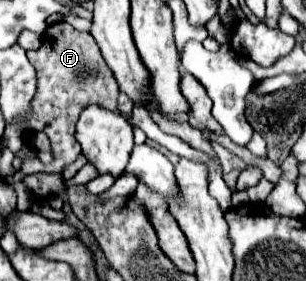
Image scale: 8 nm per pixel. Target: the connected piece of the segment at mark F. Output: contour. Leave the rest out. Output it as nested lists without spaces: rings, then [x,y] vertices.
[[[65,21],[51,25],[43,35],[41,49],[27,51],[27,57],[37,69],[37,93],[31,109],[31,129],[39,129],[49,137],[53,147],[53,163],[59,161],[57,167],[65,169],[81,153],[81,145],[77,145],[73,137],[79,113],[89,105],[99,105],[119,113],[117,79],[107,67],[95,39],[89,33],[73,29]]]

